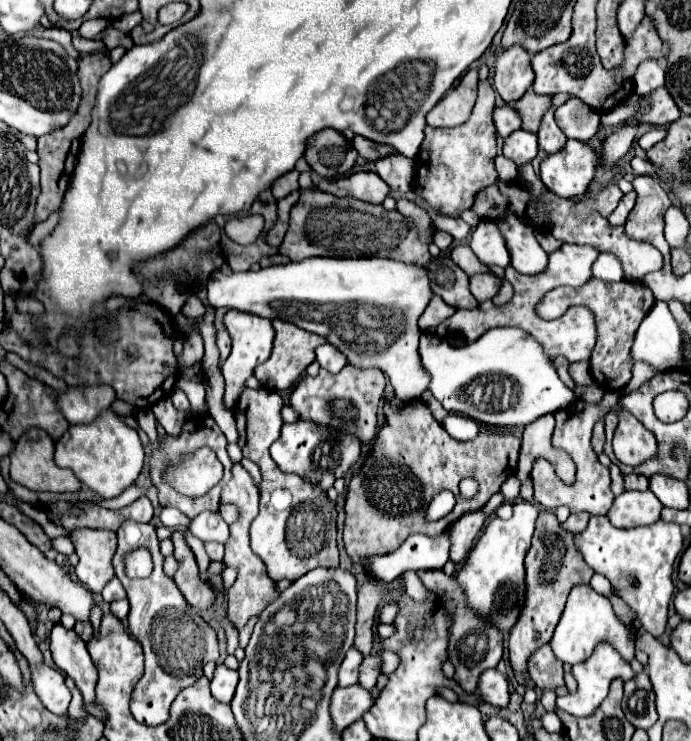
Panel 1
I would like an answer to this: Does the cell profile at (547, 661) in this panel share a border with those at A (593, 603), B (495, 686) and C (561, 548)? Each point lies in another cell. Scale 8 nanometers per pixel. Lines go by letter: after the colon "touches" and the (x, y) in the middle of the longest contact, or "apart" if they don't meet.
A: touches (555, 655)
B: apart
C: touches (531, 656)

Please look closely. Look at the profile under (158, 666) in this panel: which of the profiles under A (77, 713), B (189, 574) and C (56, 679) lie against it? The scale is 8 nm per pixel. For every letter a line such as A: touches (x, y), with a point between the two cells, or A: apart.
A: apart
B: touches (183, 596)
C: apart

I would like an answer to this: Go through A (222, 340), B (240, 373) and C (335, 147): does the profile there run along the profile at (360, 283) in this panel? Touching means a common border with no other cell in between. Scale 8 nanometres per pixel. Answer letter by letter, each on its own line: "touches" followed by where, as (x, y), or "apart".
A: touches (222, 307)
B: touches (252, 313)
C: apart

